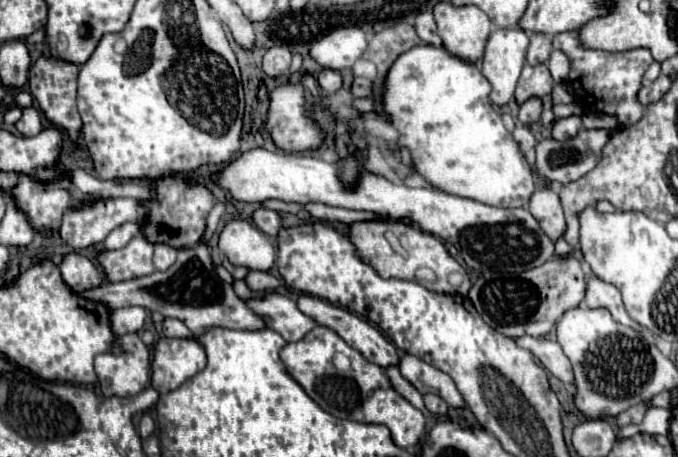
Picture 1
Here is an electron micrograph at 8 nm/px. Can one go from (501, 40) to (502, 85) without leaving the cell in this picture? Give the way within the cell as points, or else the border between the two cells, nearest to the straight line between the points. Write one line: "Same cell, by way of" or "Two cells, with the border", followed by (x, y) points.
Same cell, by way of (499, 63)

